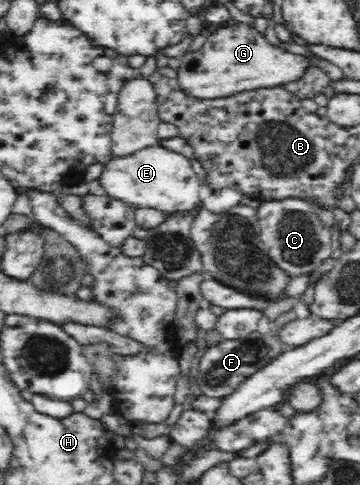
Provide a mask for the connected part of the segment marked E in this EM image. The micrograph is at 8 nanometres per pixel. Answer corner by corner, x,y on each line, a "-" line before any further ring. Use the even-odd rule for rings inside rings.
156,144
145,146
137,153
125,157
110,157
103,163
103,174
99,176
99,184
105,188
107,195
129,203
134,208
149,207
162,210
165,218
173,212
187,212
200,202
199,188
201,184
193,171
189,158
183,154
175,154
169,148

